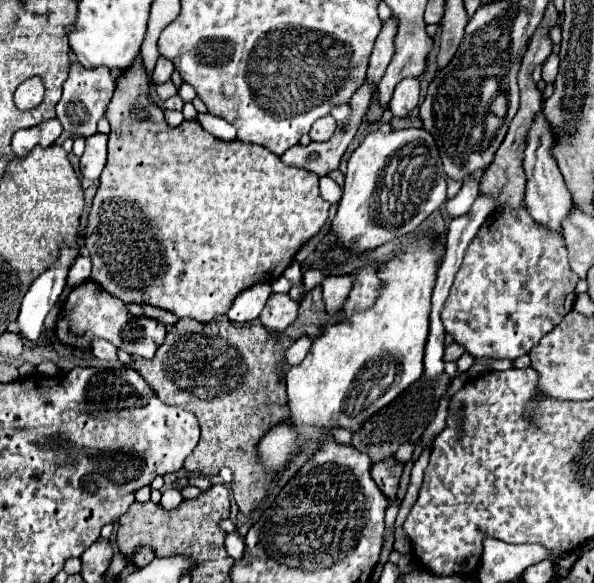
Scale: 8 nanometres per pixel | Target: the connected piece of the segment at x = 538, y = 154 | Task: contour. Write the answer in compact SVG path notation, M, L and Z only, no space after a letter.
M542 112L536 114L528 134L526 134L526 150L524 150L524 172L526 172L526 204L530 216L538 220L540 224L548 226L554 232L562 234L562 220L566 218L566 212L572 208L572 196L570 190L564 184L564 178L558 170L558 164L552 156L552 148L556 146L556 136L548 120L544 118Z

